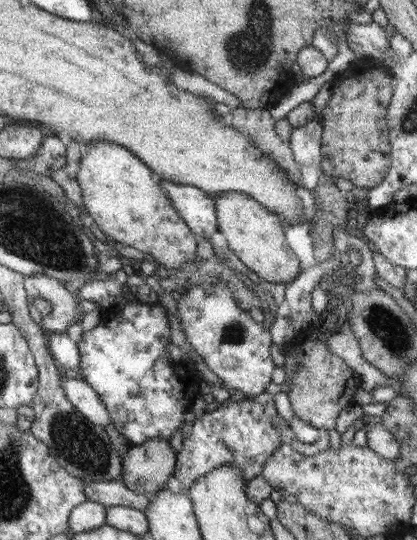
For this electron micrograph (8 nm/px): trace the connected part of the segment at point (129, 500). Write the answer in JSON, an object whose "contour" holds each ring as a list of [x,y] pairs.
{"contour":[[[84,480],[84,489],[88,500],[99,502],[106,507],[134,507],[143,512],[152,500],[151,495],[132,492],[121,480]]]}

